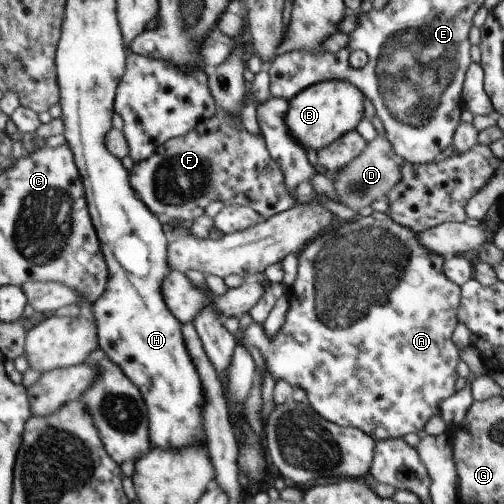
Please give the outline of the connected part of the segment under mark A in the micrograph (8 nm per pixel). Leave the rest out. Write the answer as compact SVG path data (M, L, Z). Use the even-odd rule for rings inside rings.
M368 211L361 213L350 220L337 220L314 240L310 240L299 252L297 278L289 289L288 302L290 308L286 312L284 326L274 338L268 338L261 324L253 323L242 330L240 344L246 348L256 348L265 360L265 368L268 368L270 376L275 380L285 380L293 387L306 391L310 406L330 422L343 427L356 427L372 436L375 441L402 438L406 434L417 433L424 430L426 422L432 416L441 414L440 405L443 400L450 398L455 392L454 384L458 380L456 367L461 363L459 350L452 341L452 332L458 324L457 310L460 304L461 287L448 280L444 274L443 264L445 259L430 250L426 250L418 242L418 233L406 226L396 224L389 216L383 220L372 218Z

